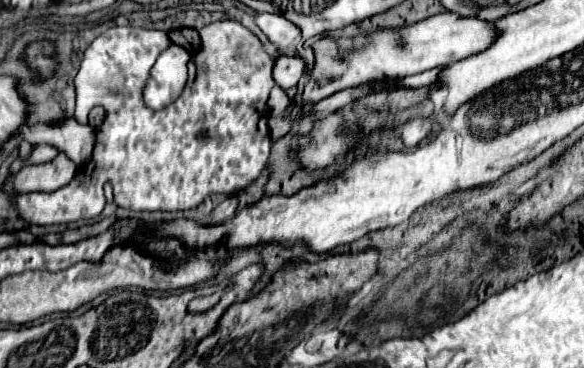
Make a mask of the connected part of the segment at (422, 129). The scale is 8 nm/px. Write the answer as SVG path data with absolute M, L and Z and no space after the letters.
M412 120L404 126L404 144L406 146L416 146L430 130L430 122L422 122L422 120Z

